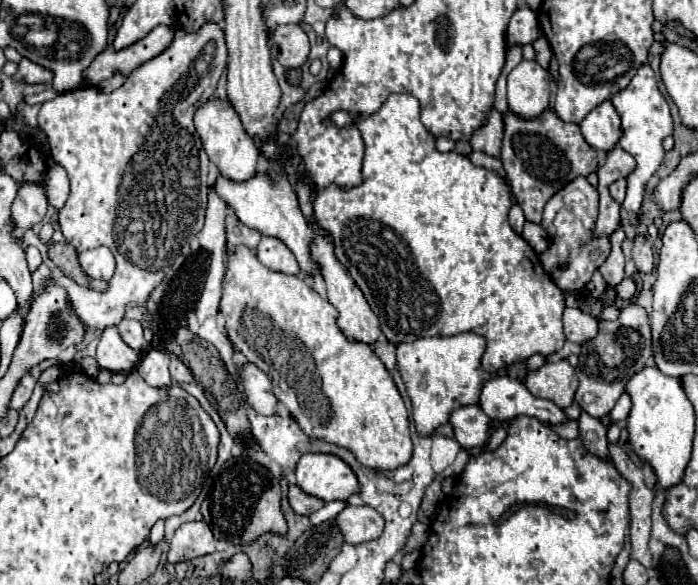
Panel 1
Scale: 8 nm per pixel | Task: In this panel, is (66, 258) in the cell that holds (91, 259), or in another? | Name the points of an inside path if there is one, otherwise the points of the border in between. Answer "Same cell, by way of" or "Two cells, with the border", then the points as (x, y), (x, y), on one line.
Two cells, with the border (78, 250), (78, 258), (82, 270), (84, 270), (84, 272), (86, 272), (86, 274), (88, 274), (90, 278), (96, 280)

